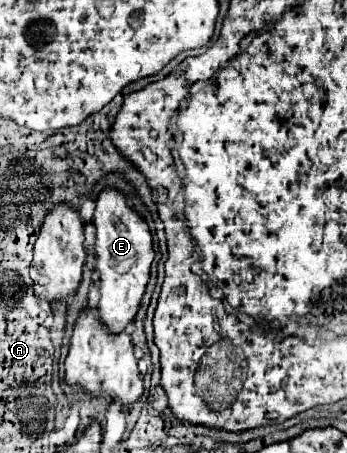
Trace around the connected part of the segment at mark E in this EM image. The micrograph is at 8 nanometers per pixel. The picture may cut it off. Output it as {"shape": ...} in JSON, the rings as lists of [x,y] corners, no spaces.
{"shape":[[[106,188],[96,200],[96,260],[100,272],[100,300],[98,300],[98,318],[106,326],[110,334],[126,332],[126,328],[134,322],[140,300],[144,296],[148,278],[150,278],[150,264],[154,260],[152,250],[152,236],[148,224],[126,206],[124,194],[114,188]]]}

